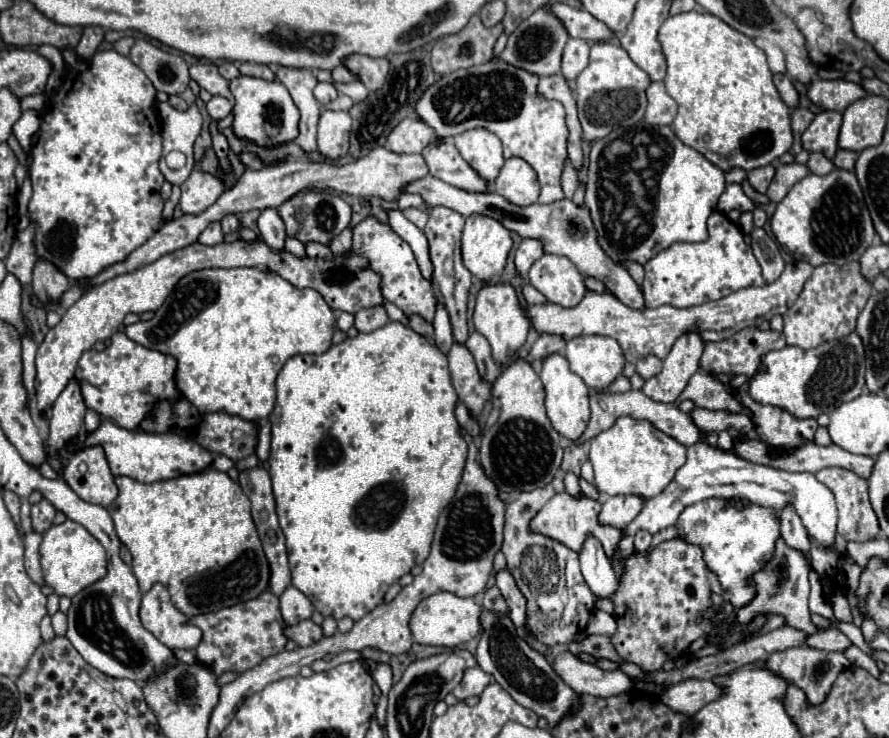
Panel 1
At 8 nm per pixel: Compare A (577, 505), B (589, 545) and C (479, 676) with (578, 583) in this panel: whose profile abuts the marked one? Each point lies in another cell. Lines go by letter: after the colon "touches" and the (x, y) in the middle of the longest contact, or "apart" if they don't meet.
A: touches (547, 535)
B: touches (583, 577)
C: apart

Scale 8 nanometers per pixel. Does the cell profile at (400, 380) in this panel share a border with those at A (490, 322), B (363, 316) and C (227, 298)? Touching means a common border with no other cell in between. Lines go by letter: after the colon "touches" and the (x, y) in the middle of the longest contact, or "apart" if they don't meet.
A: apart
B: touches (375, 329)
C: touches (282, 366)

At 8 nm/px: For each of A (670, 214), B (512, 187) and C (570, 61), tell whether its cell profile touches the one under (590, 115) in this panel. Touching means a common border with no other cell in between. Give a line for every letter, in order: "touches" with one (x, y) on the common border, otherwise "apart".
A: touches (615, 129)
B: apart
C: touches (586, 66)

